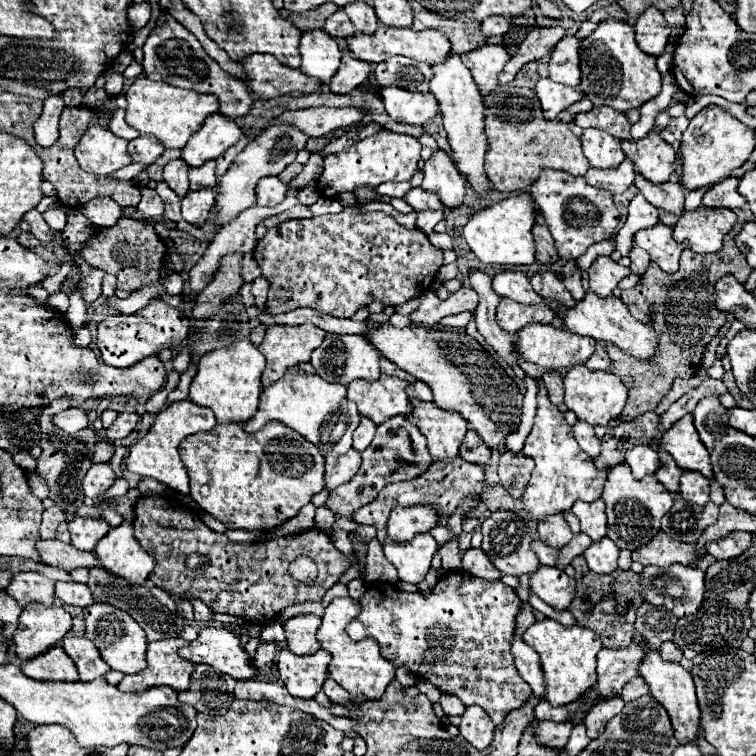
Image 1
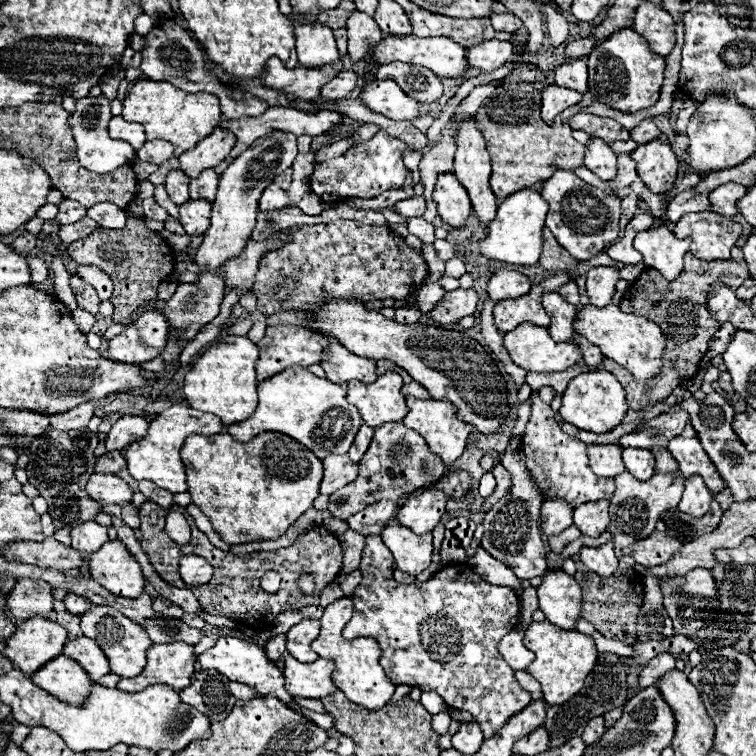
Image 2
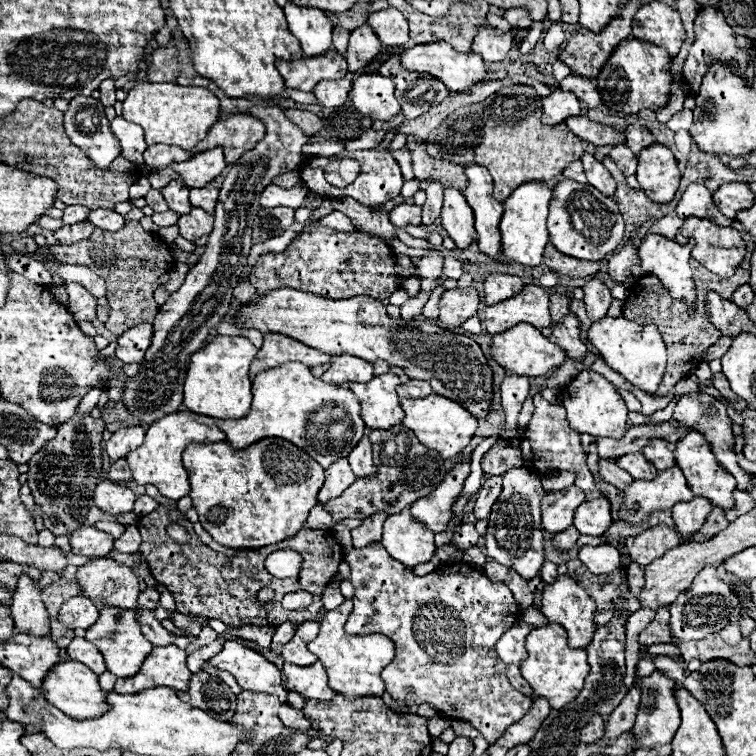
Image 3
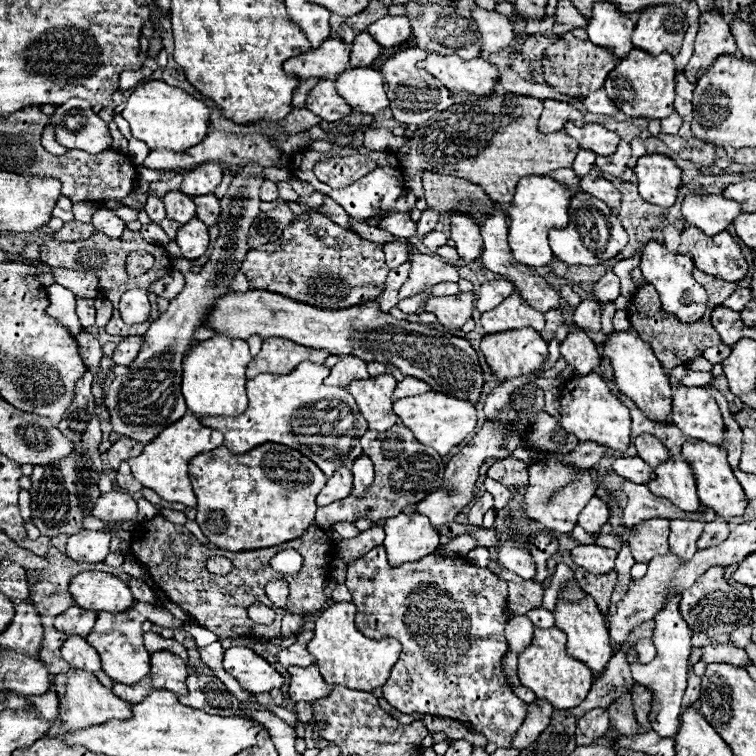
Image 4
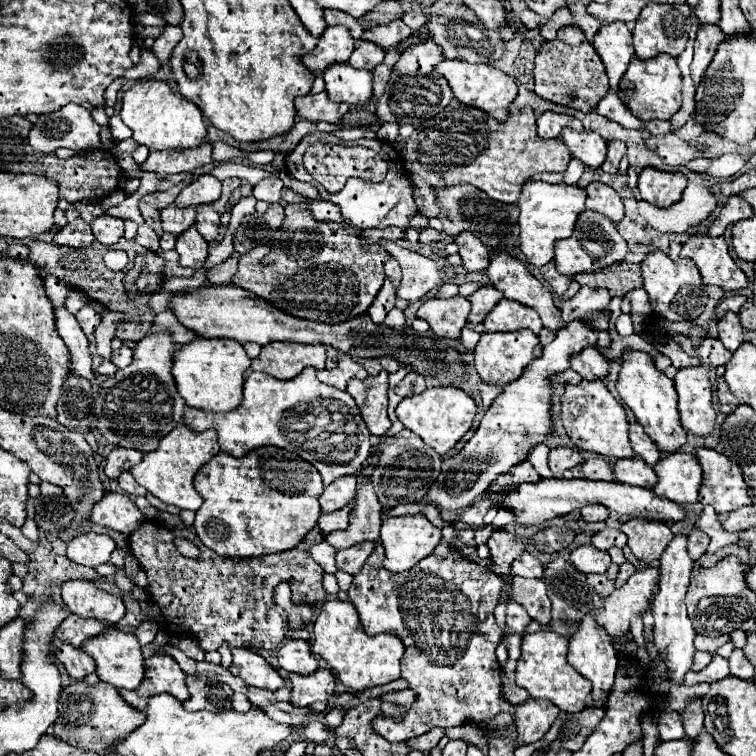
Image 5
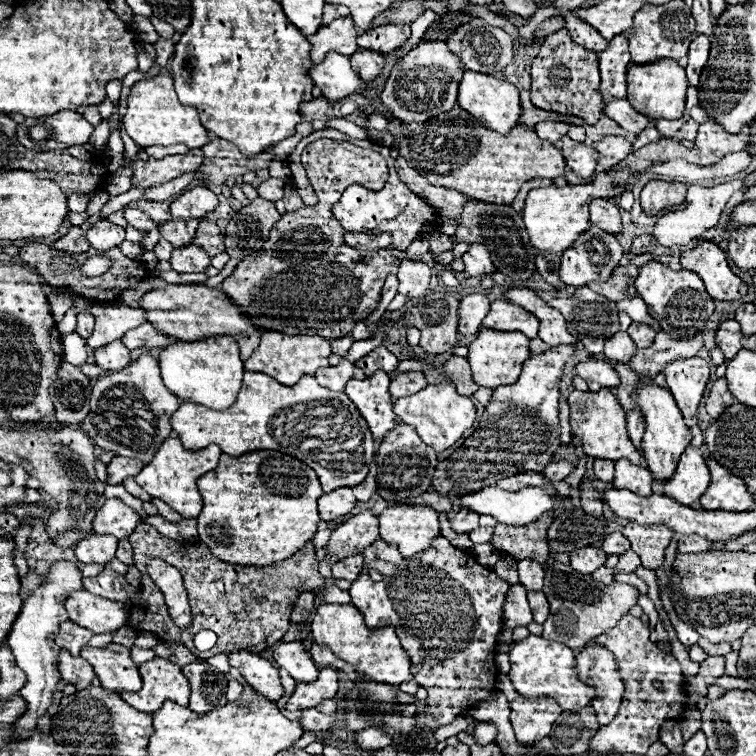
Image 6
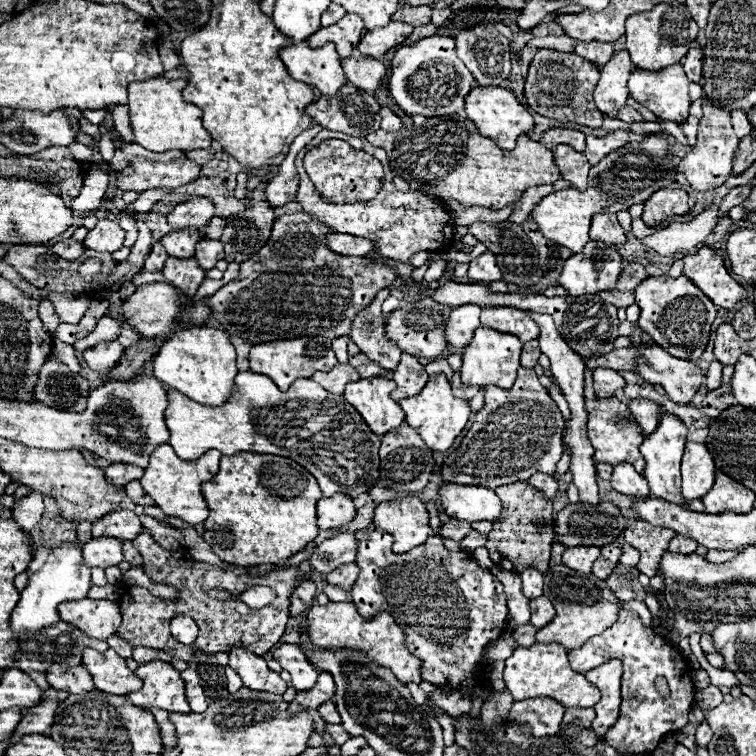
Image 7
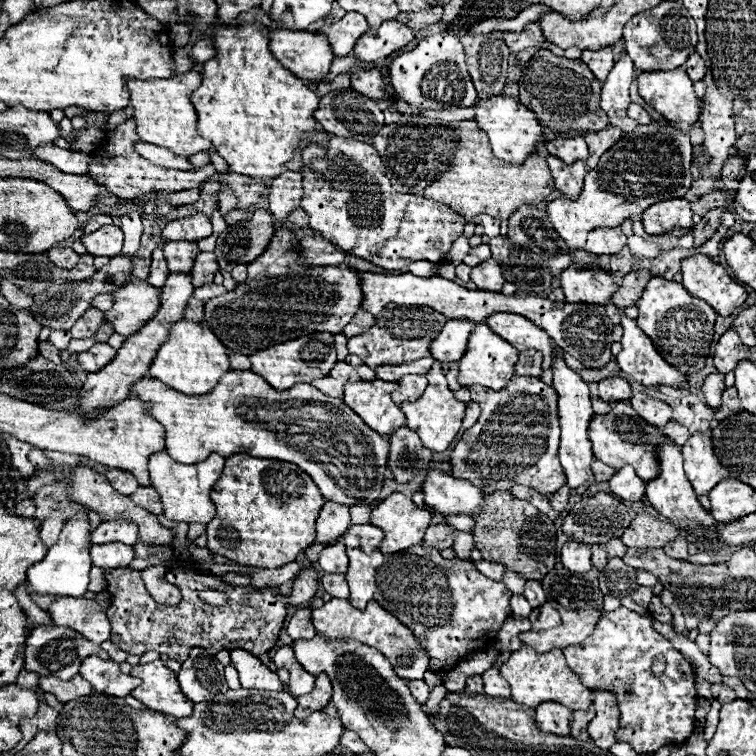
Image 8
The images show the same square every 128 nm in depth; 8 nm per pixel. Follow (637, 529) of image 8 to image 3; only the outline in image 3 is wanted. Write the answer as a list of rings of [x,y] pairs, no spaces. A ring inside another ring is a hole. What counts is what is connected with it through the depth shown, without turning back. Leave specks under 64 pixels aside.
[[[664,524],[652,526],[642,534],[626,538],[626,548],[630,552],[630,558],[642,566],[654,562],[656,558],[662,558],[666,550],[676,548],[678,544],[680,538],[676,536],[676,532]]]

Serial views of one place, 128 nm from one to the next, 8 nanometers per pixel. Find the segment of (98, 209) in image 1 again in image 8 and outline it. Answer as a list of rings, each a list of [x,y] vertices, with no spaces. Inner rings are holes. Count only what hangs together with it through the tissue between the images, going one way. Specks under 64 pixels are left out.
[[[102,226],[92,234],[82,236],[82,244],[92,256],[108,256],[114,258],[122,252],[124,232],[118,226]]]

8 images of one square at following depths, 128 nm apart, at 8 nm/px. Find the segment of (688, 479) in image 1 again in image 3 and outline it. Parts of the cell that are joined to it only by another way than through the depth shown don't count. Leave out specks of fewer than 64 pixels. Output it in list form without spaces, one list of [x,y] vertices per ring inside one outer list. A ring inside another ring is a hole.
[[[694,496],[688,502],[678,502],[672,508],[672,516],[674,516],[678,532],[686,538],[692,532],[696,532],[698,528],[702,528],[710,510],[712,510],[712,504],[710,504],[710,500],[706,500],[706,496]]]

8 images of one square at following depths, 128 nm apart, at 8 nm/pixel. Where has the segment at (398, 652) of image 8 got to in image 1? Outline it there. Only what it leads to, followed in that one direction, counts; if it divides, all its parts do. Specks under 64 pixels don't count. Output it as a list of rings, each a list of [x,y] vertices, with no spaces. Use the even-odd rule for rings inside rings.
[[[334,598],[322,616],[322,624],[318,628],[318,640],[322,642],[322,648],[332,654],[332,662],[328,668],[330,678],[336,680],[350,694],[364,694],[368,700],[378,700],[382,698],[386,686],[394,680],[396,668],[390,660],[382,658],[378,642],[374,640],[354,642],[346,634],[346,624],[358,618],[358,612],[360,612],[360,604],[354,598]]]

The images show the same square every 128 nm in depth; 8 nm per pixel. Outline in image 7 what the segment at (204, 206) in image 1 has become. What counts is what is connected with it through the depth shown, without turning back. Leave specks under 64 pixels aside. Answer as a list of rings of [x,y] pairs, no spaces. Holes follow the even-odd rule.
[[[194,256],[186,260],[168,258],[164,264],[164,276],[168,284],[172,284],[174,288],[182,290],[188,296],[194,296],[198,286],[206,278],[204,270],[198,266],[198,260]]]

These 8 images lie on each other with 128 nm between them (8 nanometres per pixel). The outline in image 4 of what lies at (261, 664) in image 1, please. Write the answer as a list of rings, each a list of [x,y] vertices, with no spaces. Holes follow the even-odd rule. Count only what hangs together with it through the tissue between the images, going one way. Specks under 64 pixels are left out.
[[[286,614],[282,618],[281,639],[290,638],[293,634],[296,634],[304,624],[304,616],[298,616],[298,614]]]

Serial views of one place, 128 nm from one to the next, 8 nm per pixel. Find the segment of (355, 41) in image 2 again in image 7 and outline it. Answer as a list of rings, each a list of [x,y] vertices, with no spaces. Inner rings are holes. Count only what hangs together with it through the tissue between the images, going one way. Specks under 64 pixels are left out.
[[[360,56],[360,58],[346,58],[342,60],[342,68],[350,80],[360,90],[376,90],[386,74],[384,64],[376,58],[370,56]]]

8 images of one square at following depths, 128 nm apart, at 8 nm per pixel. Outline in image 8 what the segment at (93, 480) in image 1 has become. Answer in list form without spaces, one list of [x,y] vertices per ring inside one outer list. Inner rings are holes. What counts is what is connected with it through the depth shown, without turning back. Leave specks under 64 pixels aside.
[[[108,520],[102,522],[92,534],[92,544],[106,544],[106,542],[124,542],[134,546],[138,542],[138,524],[132,520]]]

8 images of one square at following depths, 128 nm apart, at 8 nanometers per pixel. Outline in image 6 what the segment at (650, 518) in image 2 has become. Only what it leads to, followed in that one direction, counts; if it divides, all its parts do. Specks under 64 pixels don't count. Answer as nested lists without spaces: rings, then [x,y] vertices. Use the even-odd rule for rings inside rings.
[[[688,446],[680,456],[680,462],[672,478],[662,482],[662,490],[666,496],[678,500],[680,504],[690,506],[706,492],[708,484],[710,484],[710,472],[702,450]]]

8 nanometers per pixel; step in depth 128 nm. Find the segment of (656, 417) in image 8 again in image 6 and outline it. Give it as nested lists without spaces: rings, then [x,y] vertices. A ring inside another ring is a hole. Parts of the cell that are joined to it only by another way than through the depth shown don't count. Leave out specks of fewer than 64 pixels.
[[[640,408],[630,410],[626,414],[626,422],[628,422],[628,434],[630,434],[632,444],[638,448],[638,452],[642,452],[640,442],[642,442],[642,436],[644,436],[644,420],[642,420],[642,414],[640,414]]]

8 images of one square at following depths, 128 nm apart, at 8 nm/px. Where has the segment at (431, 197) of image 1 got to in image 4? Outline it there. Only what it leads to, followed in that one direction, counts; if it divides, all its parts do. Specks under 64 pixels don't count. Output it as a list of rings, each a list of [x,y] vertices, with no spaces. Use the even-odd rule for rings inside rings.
[[[394,212],[382,218],[382,222],[378,224],[378,228],[400,236],[400,238],[410,238],[416,234],[416,222],[410,218],[410,214],[406,212]]]

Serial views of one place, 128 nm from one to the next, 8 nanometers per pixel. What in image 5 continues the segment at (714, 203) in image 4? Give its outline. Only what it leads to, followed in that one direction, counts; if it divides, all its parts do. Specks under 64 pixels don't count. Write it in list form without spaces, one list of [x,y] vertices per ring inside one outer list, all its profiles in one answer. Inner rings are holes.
[[[728,196],[728,202],[722,206],[716,220],[708,226],[706,236],[710,236],[710,238],[722,236],[730,224],[736,224],[738,220],[746,220],[750,216],[754,216],[750,204],[746,204],[740,196]]]

